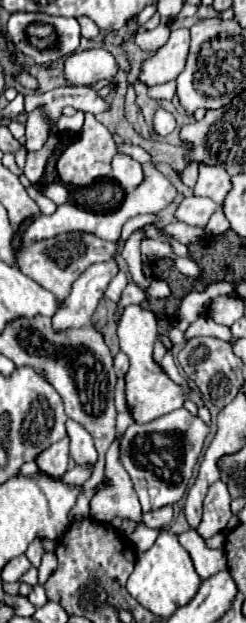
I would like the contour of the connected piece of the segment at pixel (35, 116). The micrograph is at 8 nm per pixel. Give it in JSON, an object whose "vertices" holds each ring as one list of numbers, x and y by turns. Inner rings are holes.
{"vertices":[[34,110,28,114,28,122,26,122,26,148,36,152,44,146,44,142,48,140,48,132,50,124,44,118,44,114,40,110]]}

